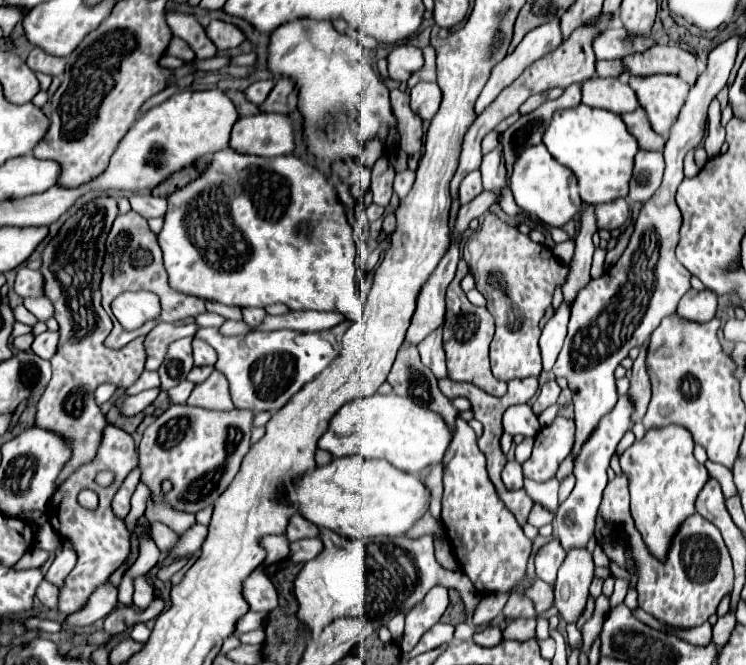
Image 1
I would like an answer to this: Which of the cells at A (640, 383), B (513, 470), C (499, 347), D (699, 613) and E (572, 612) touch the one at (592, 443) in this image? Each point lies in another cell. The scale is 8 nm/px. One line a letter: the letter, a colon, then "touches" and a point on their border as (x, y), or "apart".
A: touches (633, 406)
B: apart
C: apart
D: touches (601, 498)
E: touches (575, 548)

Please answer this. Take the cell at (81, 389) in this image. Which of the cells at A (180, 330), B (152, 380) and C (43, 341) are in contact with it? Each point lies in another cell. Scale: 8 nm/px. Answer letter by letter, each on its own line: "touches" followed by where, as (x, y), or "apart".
A: touches (146, 353)
B: touches (136, 380)
C: touches (57, 345)

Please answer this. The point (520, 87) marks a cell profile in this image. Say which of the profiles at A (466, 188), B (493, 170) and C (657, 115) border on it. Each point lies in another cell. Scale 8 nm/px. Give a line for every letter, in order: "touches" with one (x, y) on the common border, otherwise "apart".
A: touches (460, 184)
B: touches (481, 162)
C: apart

